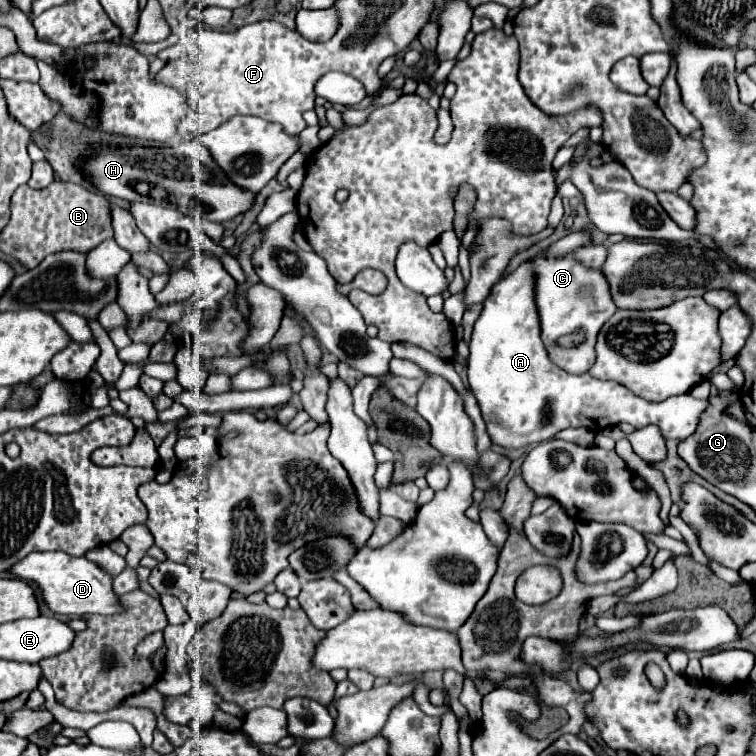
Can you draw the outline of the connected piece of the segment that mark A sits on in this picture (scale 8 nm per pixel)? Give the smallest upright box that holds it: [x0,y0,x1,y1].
[467,264,709,448]

